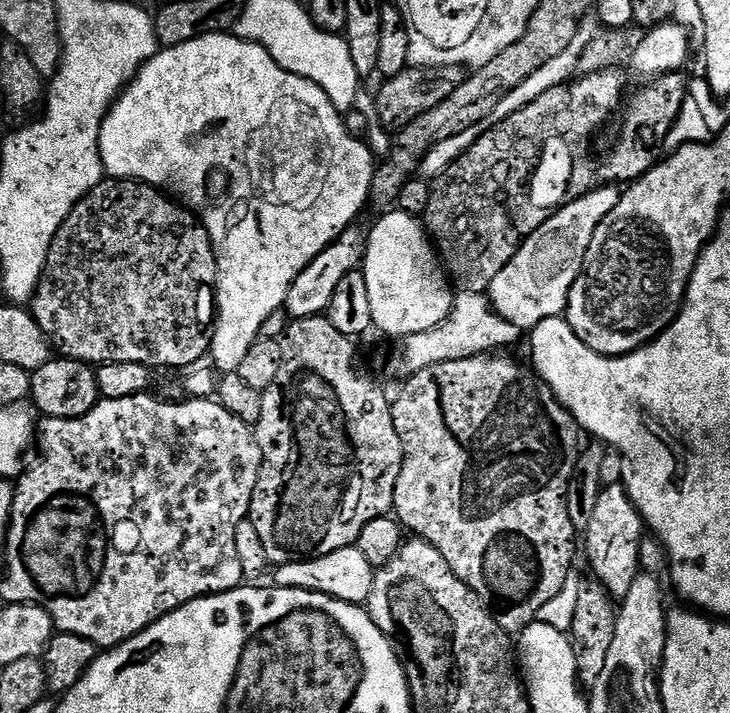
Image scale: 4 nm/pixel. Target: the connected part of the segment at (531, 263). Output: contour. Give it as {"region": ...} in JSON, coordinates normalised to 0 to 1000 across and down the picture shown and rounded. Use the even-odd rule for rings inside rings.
{"region":[[[816,261],[812,265],[812,269],[805,269],[790,281],[779,279],[763,292],[736,325],[718,335],[701,366],[668,403],[666,415],[673,433],[707,463],[727,463],[748,446],[774,442],[781,407],[800,376],[800,363],[808,351],[814,323],[819,323],[830,300],[836,300],[836,295],[841,295],[849,282],[848,262]]]}

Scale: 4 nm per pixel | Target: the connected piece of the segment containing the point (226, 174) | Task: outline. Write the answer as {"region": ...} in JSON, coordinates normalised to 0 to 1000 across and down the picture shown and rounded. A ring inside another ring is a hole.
{"region":[[[311,45],[273,50],[237,67],[219,67],[214,77],[192,91],[192,100],[186,102],[181,116],[160,135],[158,146],[140,171],[137,224],[149,248],[160,252],[189,252],[234,272],[248,288],[267,299],[288,328],[290,348],[296,353],[296,447],[290,461],[288,505],[307,525],[329,520],[332,502],[337,502],[337,491],[342,491],[342,485],[353,475],[359,452],[364,452],[370,440],[388,433],[392,412],[408,384],[414,384],[414,379],[419,379],[419,373],[425,373],[425,367],[430,367],[430,362],[436,362],[441,351],[451,348],[471,327],[473,320],[486,310],[482,307],[497,295],[499,286],[501,292],[510,266],[510,247],[515,243],[508,208],[500,198],[488,196],[477,187],[471,163],[462,157],[440,123],[408,104],[397,104],[397,98],[386,98],[386,93],[375,87],[375,81],[370,81],[370,76],[359,65]]]}

